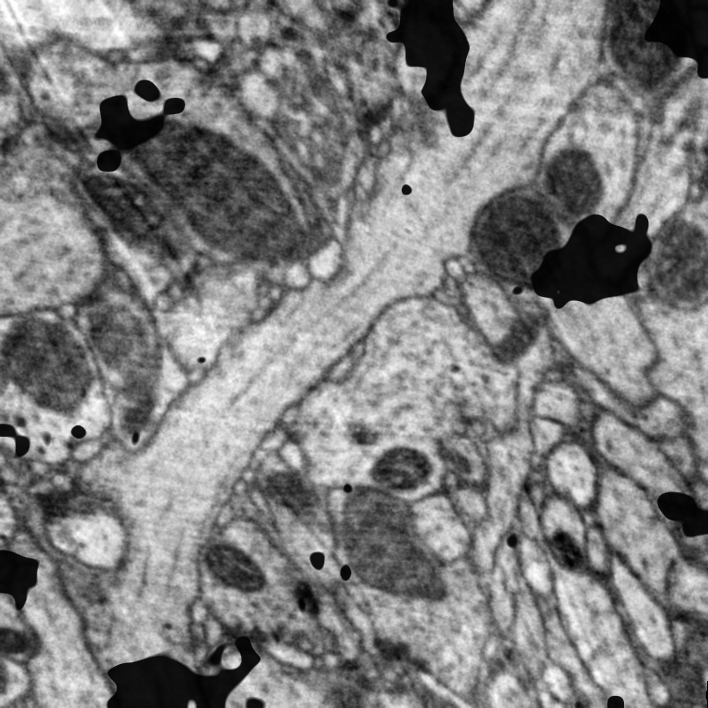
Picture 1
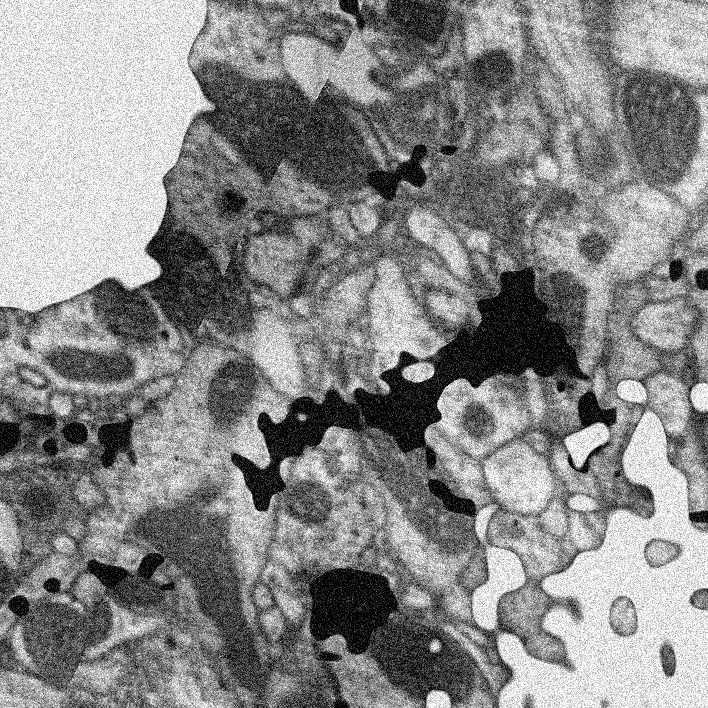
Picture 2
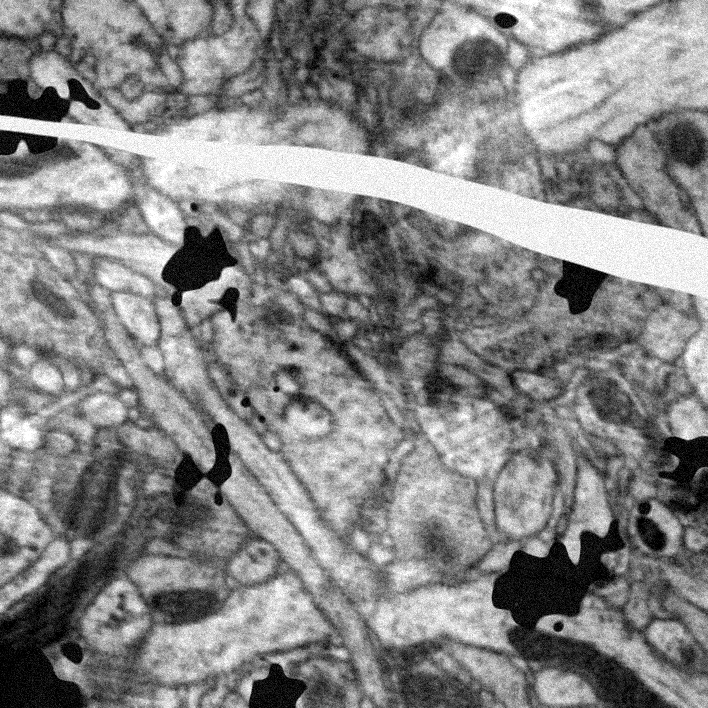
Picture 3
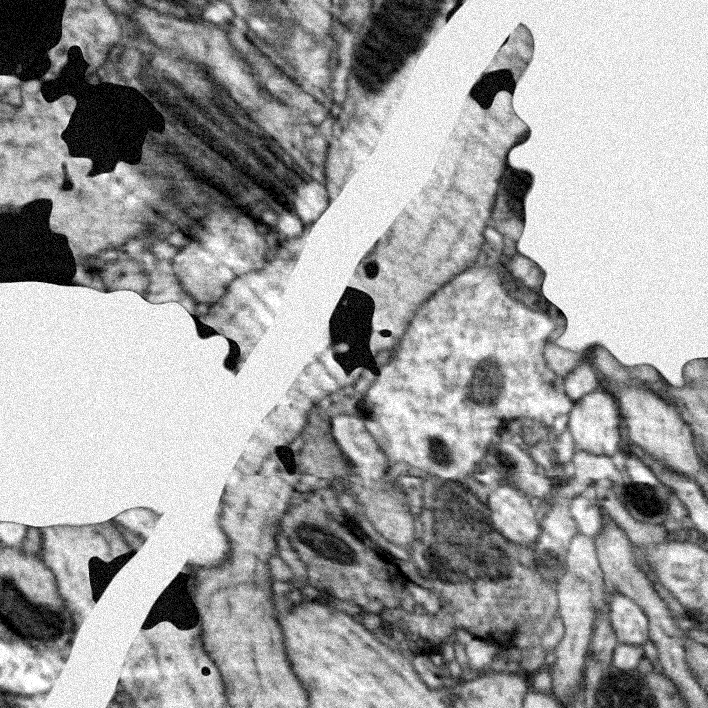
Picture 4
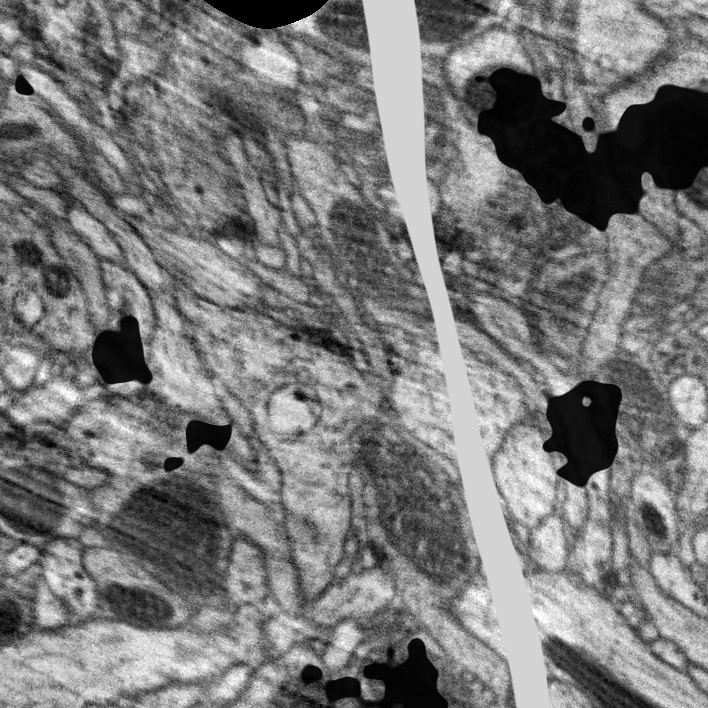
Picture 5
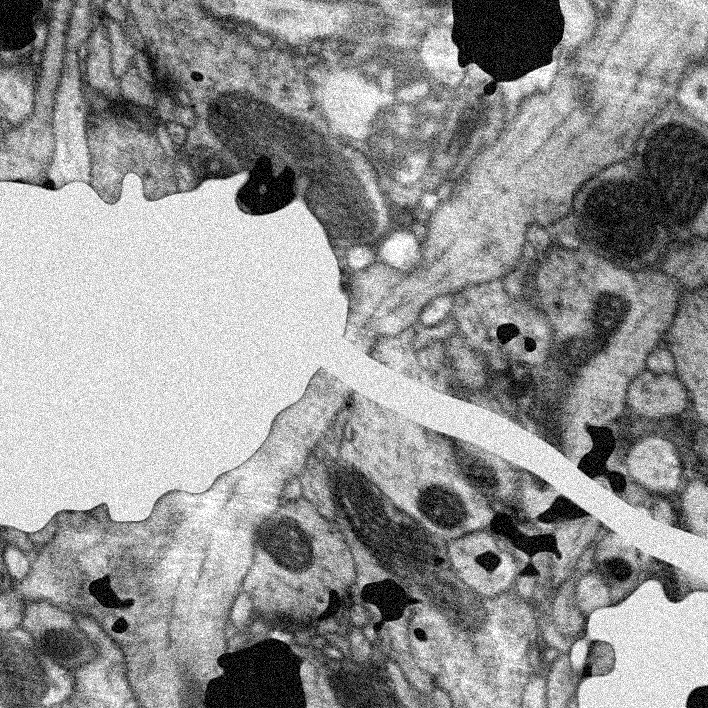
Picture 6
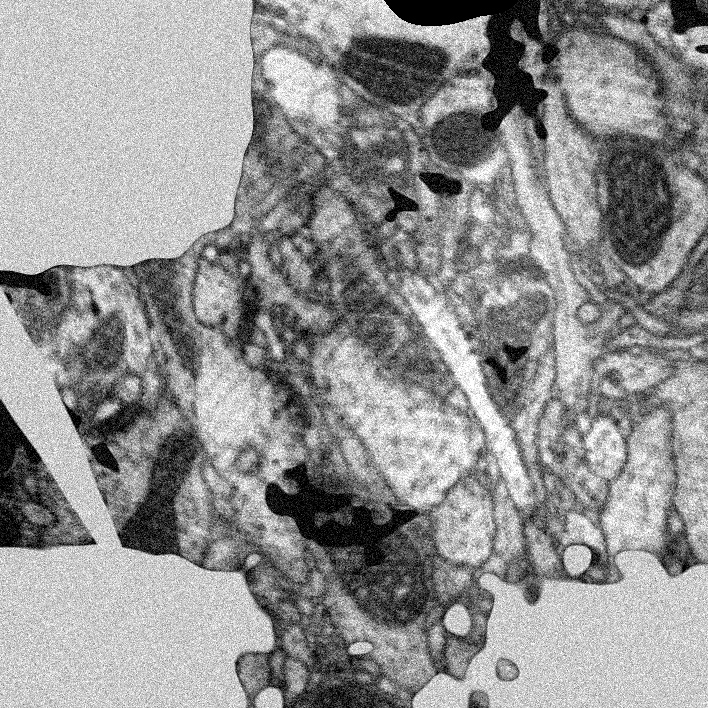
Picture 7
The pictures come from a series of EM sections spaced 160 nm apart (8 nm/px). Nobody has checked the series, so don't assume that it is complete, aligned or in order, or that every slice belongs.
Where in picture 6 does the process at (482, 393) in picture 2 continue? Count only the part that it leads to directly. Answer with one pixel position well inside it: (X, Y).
(399, 452)

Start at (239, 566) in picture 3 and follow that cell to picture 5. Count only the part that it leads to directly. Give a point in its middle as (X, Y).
(248, 583)

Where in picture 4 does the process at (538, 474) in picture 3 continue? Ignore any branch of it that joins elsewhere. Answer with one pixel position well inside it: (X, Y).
(512, 513)

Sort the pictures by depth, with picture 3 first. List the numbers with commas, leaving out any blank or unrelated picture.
3, 5, 7, 2, 6, 1, 4

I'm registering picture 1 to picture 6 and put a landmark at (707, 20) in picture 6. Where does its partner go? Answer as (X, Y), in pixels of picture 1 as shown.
(596, 35)

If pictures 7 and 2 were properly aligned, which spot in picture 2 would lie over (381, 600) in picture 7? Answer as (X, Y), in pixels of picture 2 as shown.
(440, 543)

